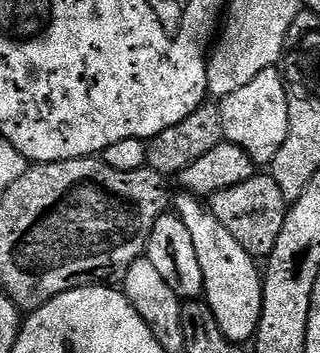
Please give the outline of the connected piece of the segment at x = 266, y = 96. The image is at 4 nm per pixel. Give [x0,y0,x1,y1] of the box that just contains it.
[219,68,289,166]

